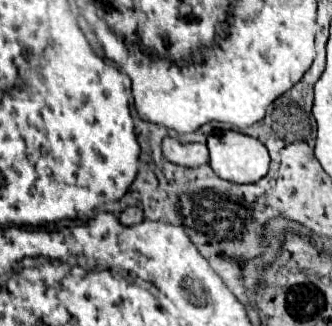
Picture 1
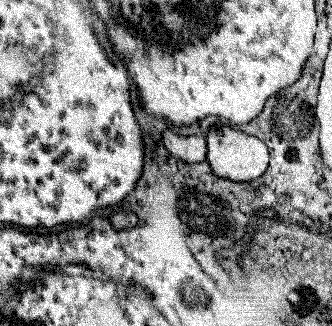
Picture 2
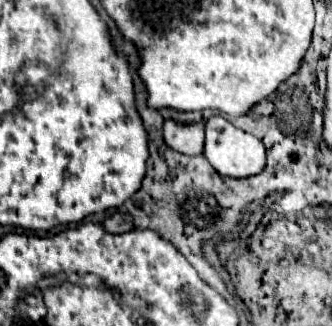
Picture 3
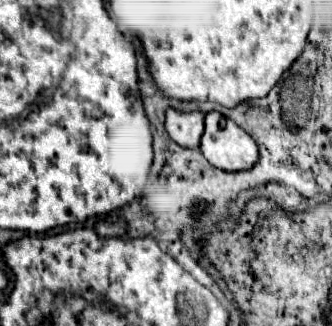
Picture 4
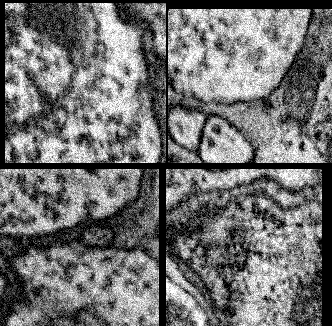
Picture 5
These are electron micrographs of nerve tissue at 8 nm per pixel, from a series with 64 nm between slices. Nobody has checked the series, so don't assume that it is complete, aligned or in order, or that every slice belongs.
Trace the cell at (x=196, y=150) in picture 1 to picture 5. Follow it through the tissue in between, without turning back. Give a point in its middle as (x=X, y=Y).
(x=185, y=125)

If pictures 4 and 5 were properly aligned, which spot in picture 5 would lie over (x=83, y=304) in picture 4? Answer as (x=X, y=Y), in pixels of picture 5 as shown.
(x=75, y=309)

